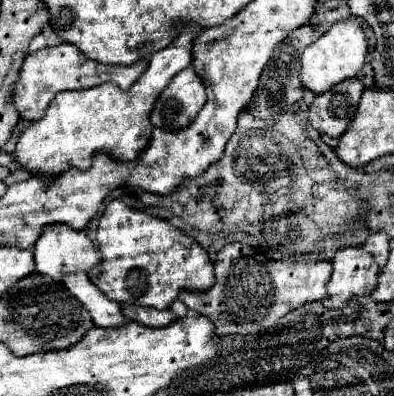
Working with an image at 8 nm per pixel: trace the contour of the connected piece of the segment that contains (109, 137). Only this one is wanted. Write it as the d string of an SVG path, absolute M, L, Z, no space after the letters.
M185 27L181 35L165 49L149 57L149 67L139 77L129 91L119 91L119 87L97 85L85 91L65 91L57 95L47 107L43 119L33 121L17 141L17 165L41 179L55 179L71 167L89 169L91 159L97 153L109 155L115 161L133 161L141 155L151 139L151 109L157 95L167 87L175 73L191 65L191 41L201 29Z

